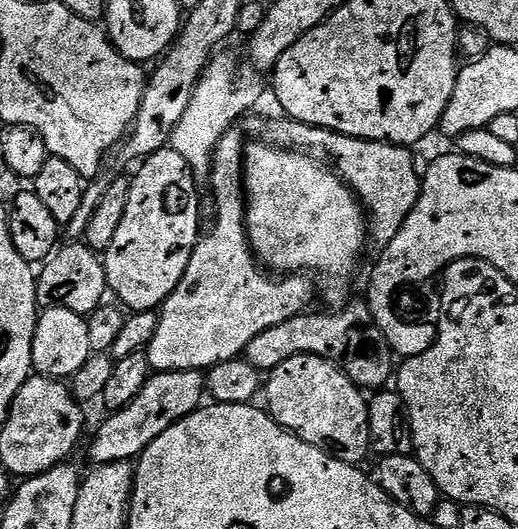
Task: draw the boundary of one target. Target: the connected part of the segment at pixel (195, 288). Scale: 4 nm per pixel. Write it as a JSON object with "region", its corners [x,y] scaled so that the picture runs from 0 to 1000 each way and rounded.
{"region":[[[450,240],[442,244],[440,253],[421,268],[417,285],[409,291],[409,348],[405,363],[409,363],[409,388],[417,393],[417,412],[409,418],[409,427],[400,427],[398,439],[378,457],[375,474],[367,482],[367,497],[359,505],[359,520],[351,520],[351,527],[344,535],[344,543],[336,543],[336,550],[319,565],[317,575],[309,578],[305,590],[305,618],[297,626],[293,645],[286,650],[282,662],[286,671],[288,699],[303,705],[326,705],[328,701],[367,701],[382,698],[400,701],[405,694],[413,694],[421,686],[436,686],[450,682],[454,675],[465,673],[471,658],[483,648],[483,641],[492,641],[496,633],[506,633],[506,626],[515,626],[519,618],[531,618],[537,611],[552,611],[552,603],[568,603],[568,595],[589,590],[597,582],[595,577],[602,569],[602,539],[593,531],[587,520],[527,520],[523,514],[512,512],[502,495],[494,491],[492,478],[486,476],[486,459],[479,452],[479,429],[475,423],[475,367],[471,363],[471,293],[475,287],[475,265],[459,248],[461,242]]]}

